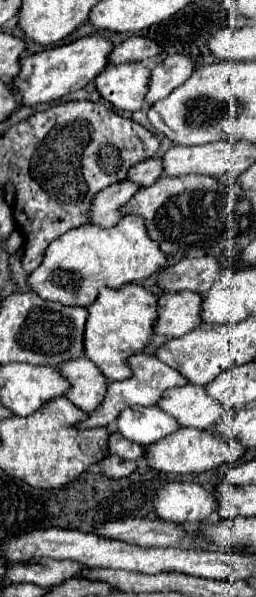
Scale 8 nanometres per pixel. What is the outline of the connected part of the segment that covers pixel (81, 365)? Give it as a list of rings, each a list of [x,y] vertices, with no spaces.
[[[80,357],[80,359],[66,361],[60,367],[60,373],[64,373],[64,377],[68,377],[72,385],[66,397],[76,401],[76,405],[82,411],[92,413],[102,403],[106,395],[108,379],[102,375],[102,371],[96,365],[92,365],[90,359]]]

